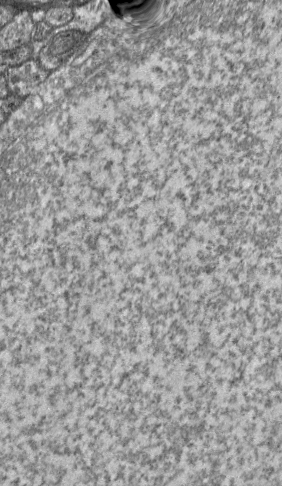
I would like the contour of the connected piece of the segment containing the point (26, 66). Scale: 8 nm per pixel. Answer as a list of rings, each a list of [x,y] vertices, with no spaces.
[[[30,58],[18,66],[8,68],[4,75],[10,94],[23,99],[45,81],[49,73],[41,67],[37,59]]]

